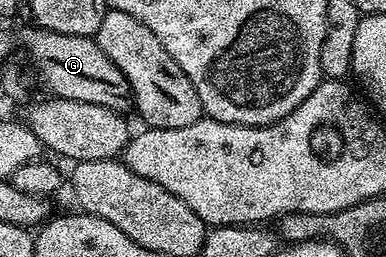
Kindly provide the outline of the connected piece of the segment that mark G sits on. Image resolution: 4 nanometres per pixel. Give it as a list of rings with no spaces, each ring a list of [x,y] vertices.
[[[31,29],[21,36],[20,42],[24,45],[37,76],[44,81],[49,95],[98,104],[117,112],[127,111],[127,106],[129,109],[132,90],[128,87],[126,76],[122,76],[122,72],[108,59],[106,52],[102,52],[95,37],[66,36],[62,32]]]

